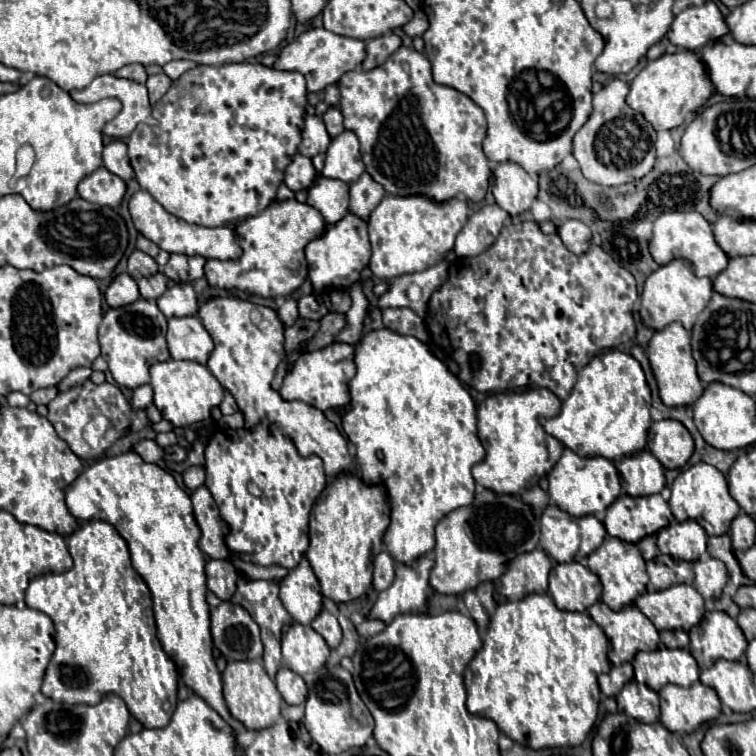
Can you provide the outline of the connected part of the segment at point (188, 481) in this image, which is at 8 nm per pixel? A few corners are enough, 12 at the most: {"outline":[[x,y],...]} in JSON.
{"outline":[[190,466],[182,474],[184,484],[196,490],[204,484],[204,470]]}

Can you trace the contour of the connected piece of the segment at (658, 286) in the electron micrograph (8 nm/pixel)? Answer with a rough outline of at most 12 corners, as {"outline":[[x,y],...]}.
{"outline":[[686,258],[660,266],[640,296],[654,330],[682,322],[692,330],[708,306],[712,280]]}

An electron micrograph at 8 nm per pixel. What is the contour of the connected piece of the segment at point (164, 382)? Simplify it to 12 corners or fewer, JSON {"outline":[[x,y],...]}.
{"outline":[[156,362],[150,386],[164,420],[208,420],[224,388],[206,366]]}

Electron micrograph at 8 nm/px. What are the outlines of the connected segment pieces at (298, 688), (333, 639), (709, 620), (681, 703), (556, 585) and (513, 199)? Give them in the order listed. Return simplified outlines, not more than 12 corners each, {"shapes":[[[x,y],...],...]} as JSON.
{"shapes":[[[288,668],[278,672],[276,686],[288,704],[306,700],[304,680]],[[326,608],[312,622],[312,628],[336,648],[342,630]],[[706,612],[688,634],[700,668],[742,660],[748,646],[726,612]],[[700,680],[664,686],[660,722],[678,734],[720,716],[720,698]],[[578,562],[556,564],[550,596],[560,610],[584,612],[602,584]],[[514,162],[498,164],[492,194],[510,216],[530,210],[538,180]]]}

